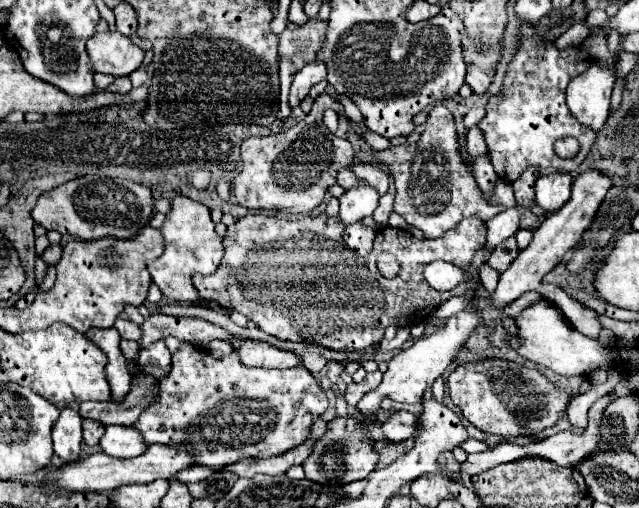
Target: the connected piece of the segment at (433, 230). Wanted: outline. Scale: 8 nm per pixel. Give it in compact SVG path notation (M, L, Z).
M436 104L430 110L418 140L378 150L374 152L374 162L382 164L396 182L394 212L398 212L410 226L420 228L426 238L440 238L464 216L476 216L486 222L506 210L501 205L492 206L482 198L482 190L478 188L474 176L466 170L460 156L452 112L442 104Z

